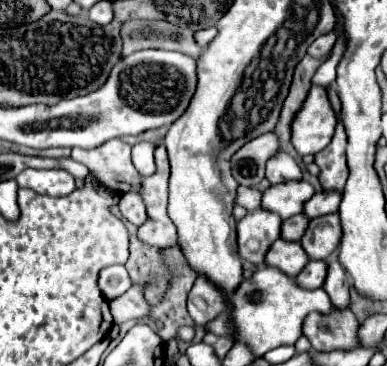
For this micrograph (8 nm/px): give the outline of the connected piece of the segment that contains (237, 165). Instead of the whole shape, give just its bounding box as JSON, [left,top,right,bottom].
[232,133,280,187]

